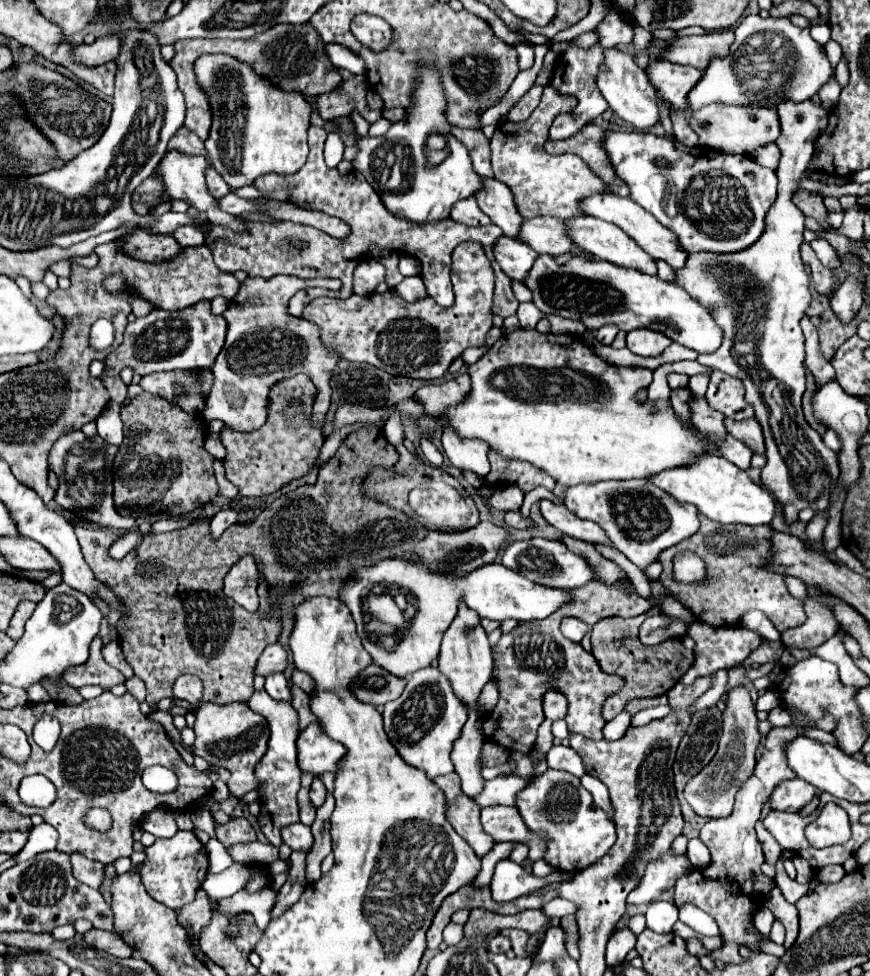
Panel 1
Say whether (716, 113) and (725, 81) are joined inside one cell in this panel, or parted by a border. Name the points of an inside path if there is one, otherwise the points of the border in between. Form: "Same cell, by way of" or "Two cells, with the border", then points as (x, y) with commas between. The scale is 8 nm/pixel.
Two cells, with the border (688, 118), (693, 113), (699, 112), (702, 108), (713, 103), (738, 105), (741, 107), (745, 107), (745, 105), (751, 107), (763, 106), (776, 109)

